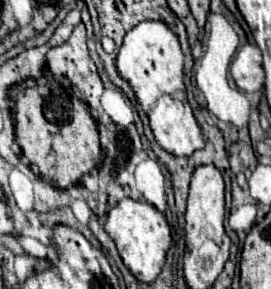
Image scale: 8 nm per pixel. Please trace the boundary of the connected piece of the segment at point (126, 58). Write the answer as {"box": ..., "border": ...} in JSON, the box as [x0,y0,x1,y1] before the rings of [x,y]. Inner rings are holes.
{"box":[117,22,205,156],"border":[[[139,22],[125,34],[123,46],[117,54],[117,72],[135,90],[139,106],[149,116],[155,140],[165,152],[173,156],[191,156],[195,150],[205,146],[201,128],[185,94],[183,52],[179,46],[179,38],[165,22]]]}

